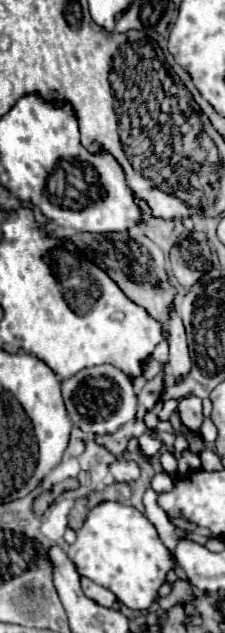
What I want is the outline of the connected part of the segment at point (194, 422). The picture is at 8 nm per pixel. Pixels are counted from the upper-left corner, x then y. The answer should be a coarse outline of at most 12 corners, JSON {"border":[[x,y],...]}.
{"border":[[182,398],[178,412],[182,424],[200,434],[202,400]]}

